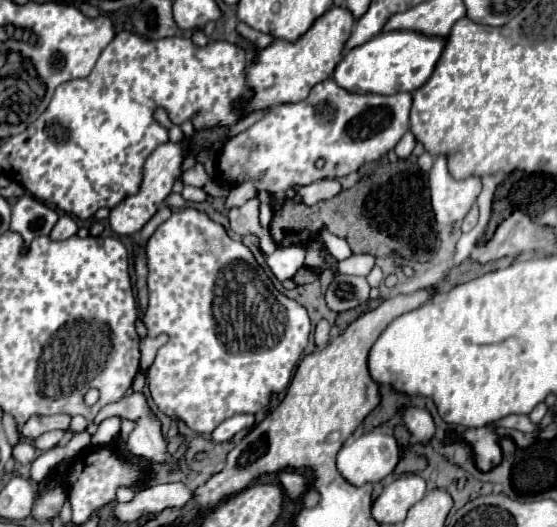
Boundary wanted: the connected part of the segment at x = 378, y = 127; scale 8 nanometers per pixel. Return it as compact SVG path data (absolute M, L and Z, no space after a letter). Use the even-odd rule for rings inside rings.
M329 78L317 84L309 98L273 106L265 118L231 138L217 156L217 180L227 186L257 182L261 192L285 192L323 178L347 176L395 148L409 130L409 108L409 92L395 96L351 94ZM319 158L325 160L321 170L315 168Z

